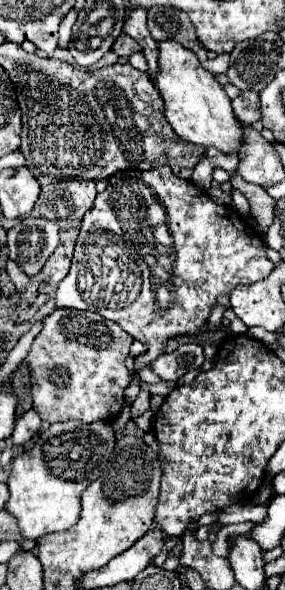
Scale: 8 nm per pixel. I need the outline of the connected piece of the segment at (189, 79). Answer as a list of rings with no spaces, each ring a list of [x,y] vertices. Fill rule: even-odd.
[[[160,41],[158,47],[160,73],[154,85],[162,93],[162,99],[166,99],[166,119],[170,121],[172,129],[188,143],[238,155],[240,147],[244,145],[244,129],[234,117],[230,99],[222,85],[200,65],[198,57],[194,57],[194,53],[188,49],[182,49],[182,45],[174,41]]]

